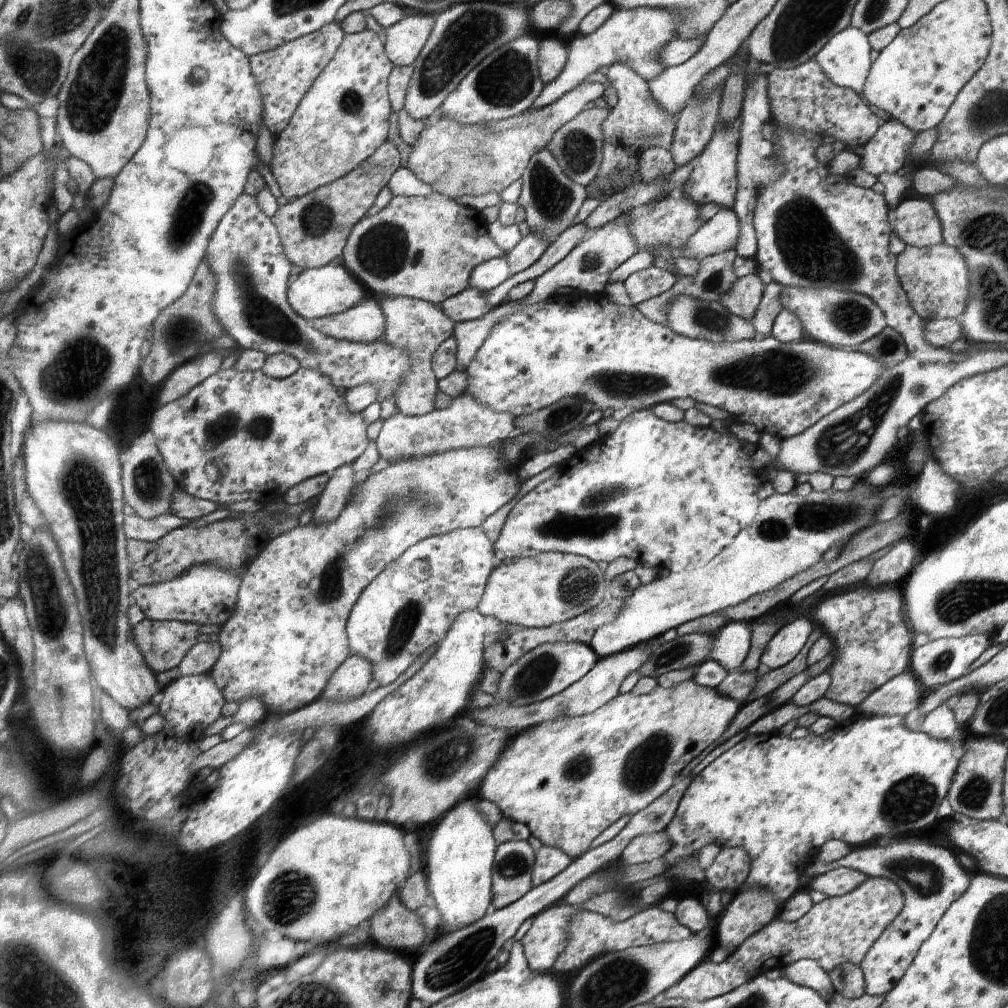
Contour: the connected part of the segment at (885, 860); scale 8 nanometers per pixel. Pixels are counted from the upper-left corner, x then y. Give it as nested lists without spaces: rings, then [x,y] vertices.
[[[925,837],[894,838],[886,846],[876,844],[855,847],[843,859],[835,860],[834,863],[826,864],[816,858],[806,870],[815,878],[838,867],[854,868],[858,872],[864,872],[868,877],[887,878],[895,881],[903,890],[903,896],[906,898],[903,910],[879,936],[879,940],[859,964],[864,975],[865,992],[870,996],[887,995],[904,976],[906,968],[912,964],[920,946],[928,940],[944,912],[950,908],[950,904],[958,900],[971,886],[970,878],[962,870],[956,855],[947,848],[934,845]]]

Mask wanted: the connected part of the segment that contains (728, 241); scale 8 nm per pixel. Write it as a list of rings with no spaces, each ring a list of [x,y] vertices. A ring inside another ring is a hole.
[[[732,209],[718,210],[710,220],[703,222],[703,226],[699,228],[699,231],[696,232],[695,235],[692,235],[691,238],[688,239],[688,242],[684,244],[684,248],[682,248],[682,252],[676,254],[682,254],[686,256],[686,258],[696,258],[700,260],[706,256],[726,252],[727,250],[730,250],[730,248],[736,248],[738,238],[740,238],[740,222],[738,222],[736,213]]]

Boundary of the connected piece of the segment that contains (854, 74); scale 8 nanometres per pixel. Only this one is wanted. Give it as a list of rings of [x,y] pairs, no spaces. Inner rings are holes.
[[[848,26],[835,34],[814,60],[836,84],[862,94],[873,63],[870,52],[872,48],[867,33]]]

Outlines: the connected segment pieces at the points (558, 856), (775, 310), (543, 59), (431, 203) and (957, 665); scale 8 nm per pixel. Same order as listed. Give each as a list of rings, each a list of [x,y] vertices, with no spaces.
[[[540,845],[535,851],[535,863],[533,866],[532,884],[538,886],[554,879],[564,868],[571,866],[571,857],[562,852],[559,848],[552,848],[546,845]]]
[[[774,280],[766,288],[763,288],[760,304],[751,319],[752,324],[755,325],[756,334],[760,334],[760,336],[770,334],[776,316],[783,309],[780,300],[778,300],[780,294],[782,294],[782,289],[783,286],[778,282],[774,282]]]
[[[542,40],[539,52],[539,73],[544,84],[554,83],[567,66],[568,50],[560,40]]]
[[[437,191],[432,196],[393,196],[385,208],[364,216],[354,225],[342,260],[353,277],[370,287],[372,292],[440,305],[470,286],[472,271],[479,264],[504,254],[491,239],[488,225],[481,211],[459,204],[454,198]]]
[[[970,634],[955,639],[943,638],[937,641],[928,641],[926,644],[915,648],[910,670],[917,676],[922,692],[932,692],[966,674],[966,670],[974,664],[974,660],[992,643],[993,639],[986,634]]]

